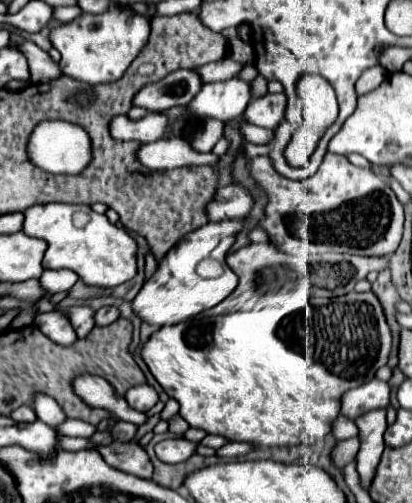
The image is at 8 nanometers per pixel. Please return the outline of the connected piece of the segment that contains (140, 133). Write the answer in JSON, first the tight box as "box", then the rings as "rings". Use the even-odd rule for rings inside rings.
{"box":[110,114,172,144],"rings":[[[120,114],[118,118],[110,120],[110,136],[118,142],[140,140],[142,144],[148,144],[160,138],[168,138],[168,122],[172,122],[172,118],[162,114],[150,114],[140,120],[132,120],[126,114]]]}

